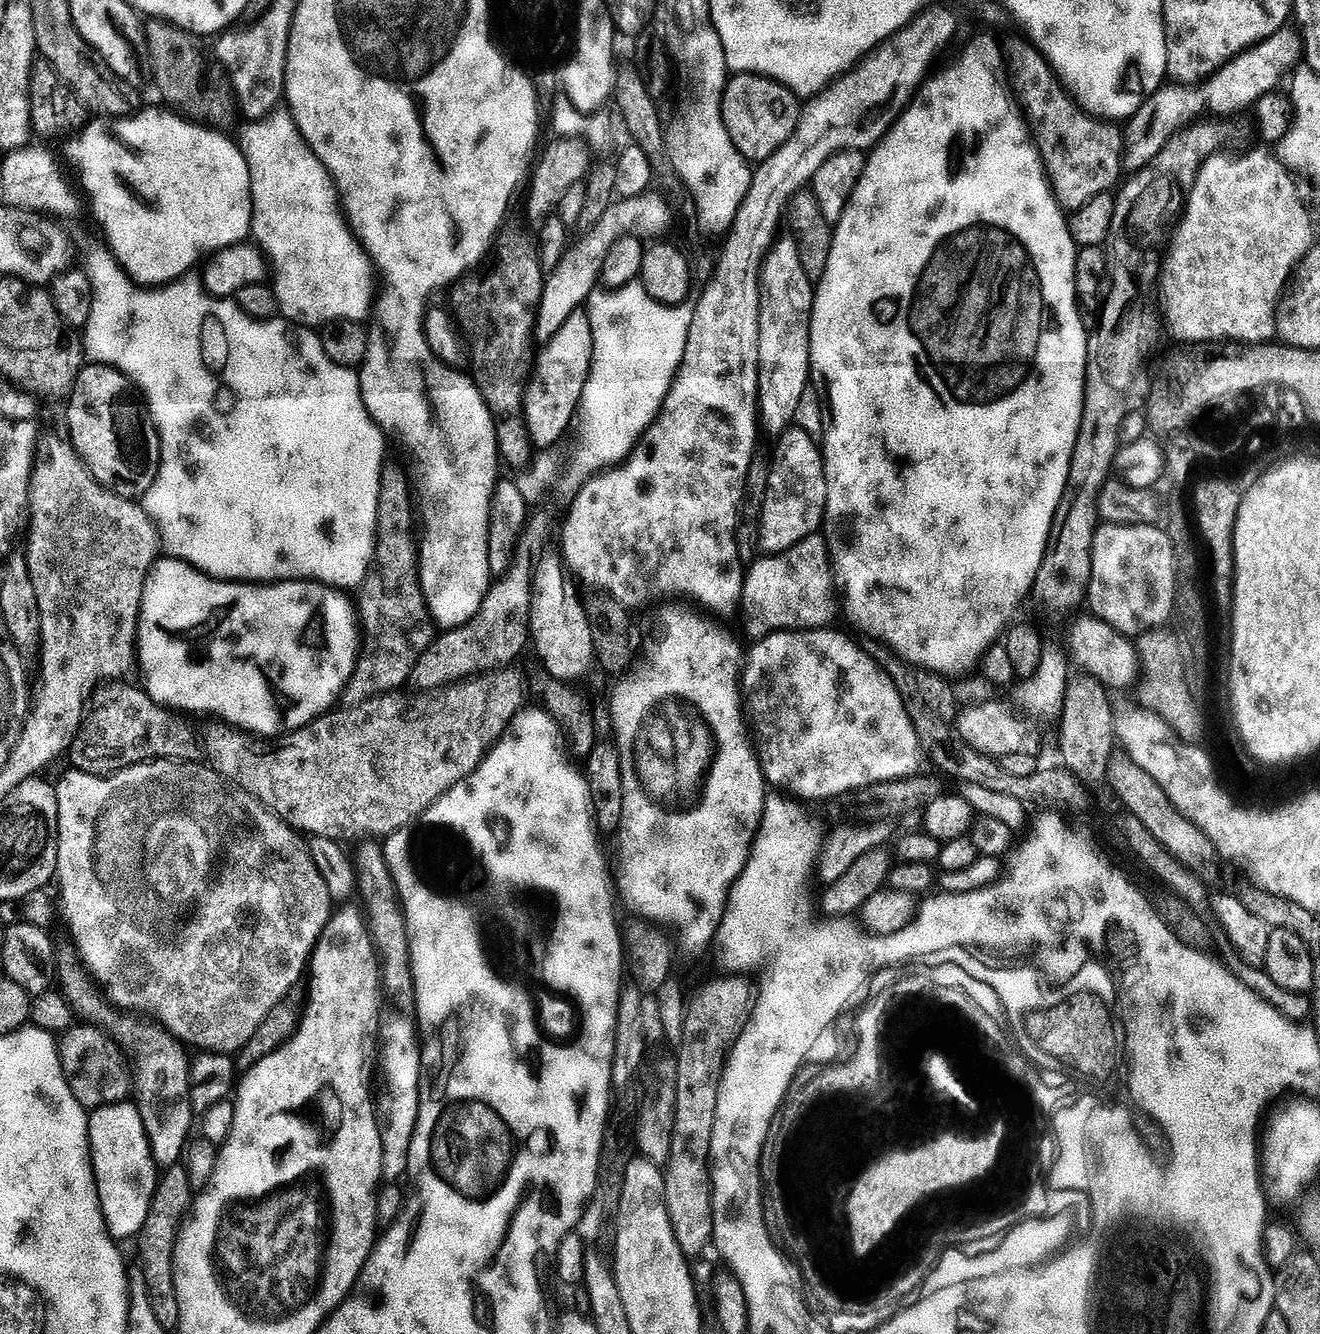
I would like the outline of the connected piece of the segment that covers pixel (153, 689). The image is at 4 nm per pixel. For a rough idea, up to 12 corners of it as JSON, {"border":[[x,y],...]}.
{"border":[[156,561],[160,705],[275,738],[341,699],[361,629],[318,580]]}

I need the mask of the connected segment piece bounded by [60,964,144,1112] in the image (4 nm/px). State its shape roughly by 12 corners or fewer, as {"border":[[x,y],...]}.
{"border":[[81,965],[60,978],[81,1019],[60,1042],[75,1096],[92,1112],[139,1094],[140,1056],[96,1004]]}

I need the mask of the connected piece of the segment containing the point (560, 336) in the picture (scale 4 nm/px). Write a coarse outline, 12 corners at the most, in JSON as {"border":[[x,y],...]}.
{"border":[[574,310],[534,360],[533,445],[567,437],[592,375],[594,330]]}

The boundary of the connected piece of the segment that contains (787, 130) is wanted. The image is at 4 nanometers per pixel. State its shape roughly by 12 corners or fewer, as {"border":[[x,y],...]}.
{"border":[[736,74],[725,126],[749,162],[797,135],[801,97],[779,80]]}

